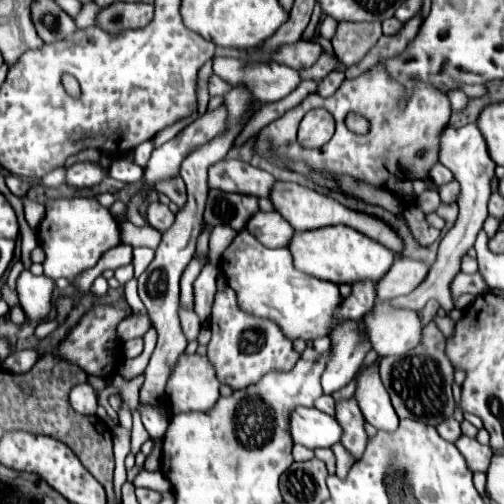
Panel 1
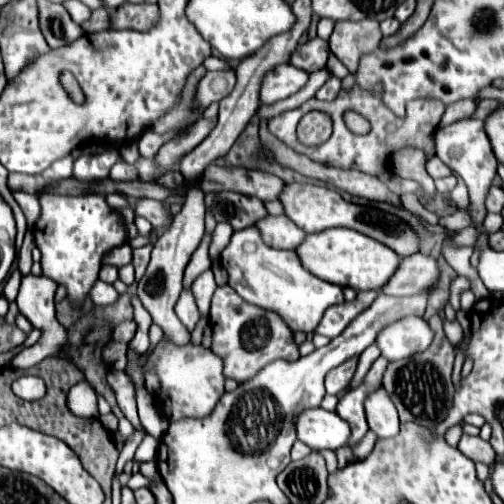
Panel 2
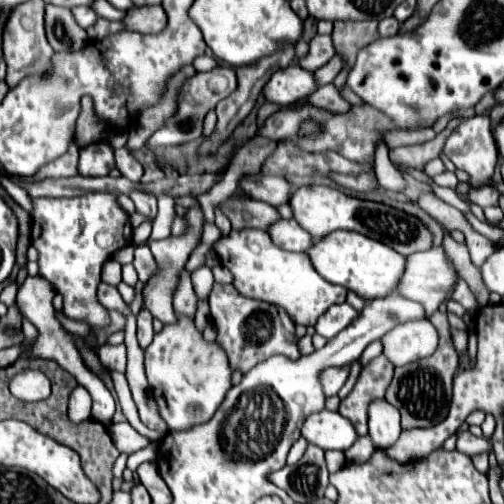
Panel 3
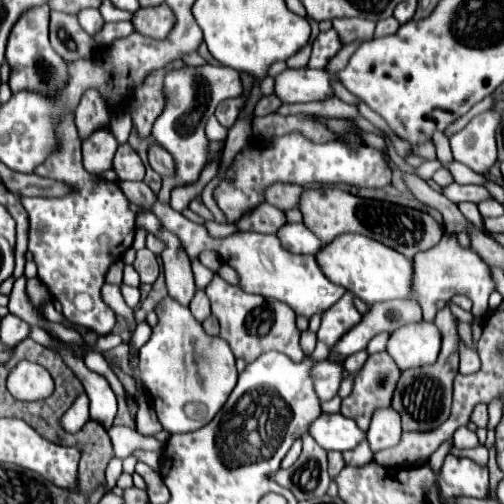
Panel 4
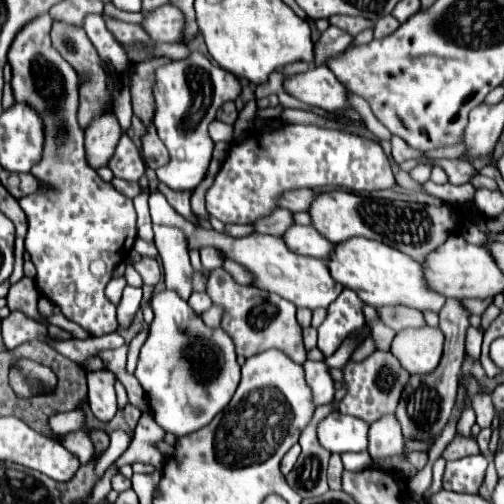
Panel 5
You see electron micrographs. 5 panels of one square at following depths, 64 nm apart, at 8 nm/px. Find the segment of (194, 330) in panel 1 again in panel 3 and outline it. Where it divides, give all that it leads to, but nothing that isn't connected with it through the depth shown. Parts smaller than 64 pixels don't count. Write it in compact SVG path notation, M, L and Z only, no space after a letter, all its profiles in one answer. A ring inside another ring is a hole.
M184 270L182 276L180 276L180 284L178 284L176 292L174 292L174 310L178 314L182 314L182 316L194 318L196 304L198 304L198 298L194 294L194 288L192 288L192 282L190 282L188 272Z

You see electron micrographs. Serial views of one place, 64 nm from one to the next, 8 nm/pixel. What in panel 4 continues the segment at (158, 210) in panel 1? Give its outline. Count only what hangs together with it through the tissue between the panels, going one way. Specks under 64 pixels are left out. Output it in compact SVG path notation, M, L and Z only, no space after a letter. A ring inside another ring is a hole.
M120 182L120 190L128 196L130 202L152 210L152 200L156 198L156 194L144 182Z

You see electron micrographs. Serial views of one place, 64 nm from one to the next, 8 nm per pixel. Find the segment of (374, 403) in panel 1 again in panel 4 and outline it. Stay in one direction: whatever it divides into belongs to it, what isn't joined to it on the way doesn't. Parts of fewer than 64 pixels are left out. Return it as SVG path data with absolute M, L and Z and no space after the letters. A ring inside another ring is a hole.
M380 408L372 414L372 422L366 432L372 452L396 446L400 442L400 434L400 414L394 408Z

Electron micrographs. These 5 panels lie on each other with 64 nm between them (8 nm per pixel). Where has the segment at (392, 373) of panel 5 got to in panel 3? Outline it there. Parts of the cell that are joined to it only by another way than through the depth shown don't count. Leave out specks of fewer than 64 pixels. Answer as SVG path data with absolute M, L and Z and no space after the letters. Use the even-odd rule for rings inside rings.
M386 356L374 358L358 376L354 390L340 402L340 414L348 418L358 436L368 432L368 404L376 398L384 398L386 388L392 380L394 366Z

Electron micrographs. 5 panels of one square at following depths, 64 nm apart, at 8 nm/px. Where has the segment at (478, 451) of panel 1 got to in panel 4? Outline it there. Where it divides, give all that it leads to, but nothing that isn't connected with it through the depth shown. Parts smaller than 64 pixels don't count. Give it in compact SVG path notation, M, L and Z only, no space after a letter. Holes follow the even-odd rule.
M462 426L462 428L458 428L456 432L454 432L454 446L456 448L460 448L460 450L464 450L464 448L476 448L476 446L480 446L480 442L478 442L478 436L474 434L474 432L470 432L466 426Z

